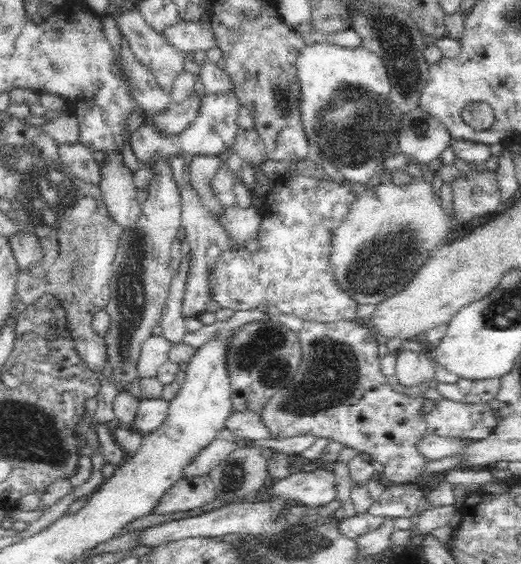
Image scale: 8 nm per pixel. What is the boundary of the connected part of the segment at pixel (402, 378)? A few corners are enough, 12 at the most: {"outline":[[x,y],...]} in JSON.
{"outline":[[397,351],[399,388],[435,382],[424,351]]}

